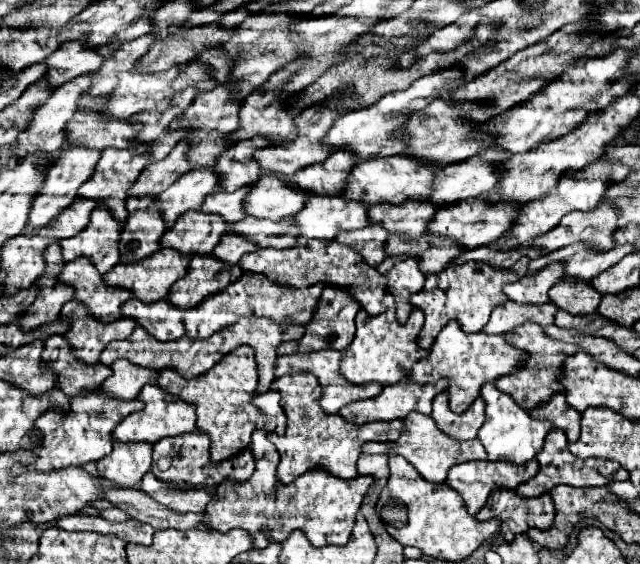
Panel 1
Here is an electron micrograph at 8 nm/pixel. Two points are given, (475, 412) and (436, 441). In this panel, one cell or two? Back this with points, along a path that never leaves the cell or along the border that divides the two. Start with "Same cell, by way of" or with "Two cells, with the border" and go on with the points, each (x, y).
Two cells, with the border (431, 416), (439, 426), (439, 429), (449, 437), (453, 437), (453, 439), (468, 441), (478, 438)

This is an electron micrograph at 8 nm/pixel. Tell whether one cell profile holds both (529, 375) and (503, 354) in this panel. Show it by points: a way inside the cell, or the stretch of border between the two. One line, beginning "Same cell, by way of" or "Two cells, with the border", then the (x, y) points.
Two cells, with the border (494, 382), (499, 377), (504, 377), (508, 374), (516, 373), (516, 370), (523, 369), (528, 361), (528, 353), (508, 344), (504, 334)

